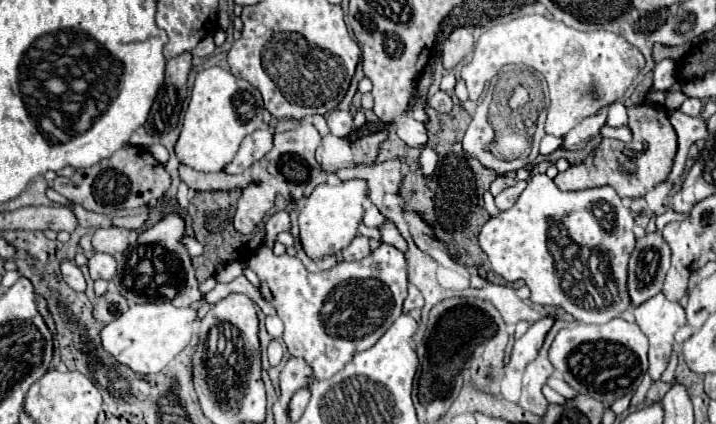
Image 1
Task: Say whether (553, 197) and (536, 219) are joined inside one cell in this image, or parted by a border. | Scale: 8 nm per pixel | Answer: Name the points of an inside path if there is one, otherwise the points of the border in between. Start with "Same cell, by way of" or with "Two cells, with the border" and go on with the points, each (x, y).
Same cell, by way of (540, 207)

